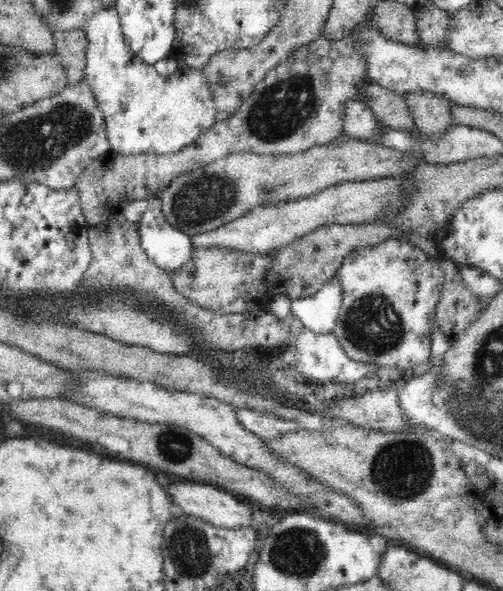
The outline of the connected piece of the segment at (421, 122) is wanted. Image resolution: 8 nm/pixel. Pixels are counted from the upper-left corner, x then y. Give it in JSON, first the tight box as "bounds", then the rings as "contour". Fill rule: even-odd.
{"bounds":[405,92,455,143],"contour":[[[410,92],[405,96],[407,105],[409,106],[411,115],[413,116],[415,126],[420,130],[420,135],[428,137],[430,141],[436,143],[441,137],[445,136],[445,133],[449,130],[452,124],[455,124],[452,118],[452,111],[450,110],[451,102],[444,97],[440,98],[431,92]]]}

